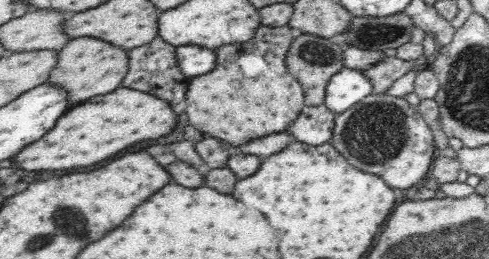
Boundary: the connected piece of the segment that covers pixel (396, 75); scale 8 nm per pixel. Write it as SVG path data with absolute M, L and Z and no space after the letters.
M427 33L423 43L424 55L417 60L403 61L398 57L386 57L383 62L380 62L376 67L369 70L364 70L366 77L370 78L373 85L374 94L386 94L393 83L404 77L408 72L429 69L431 59L438 50L438 44L430 33Z

